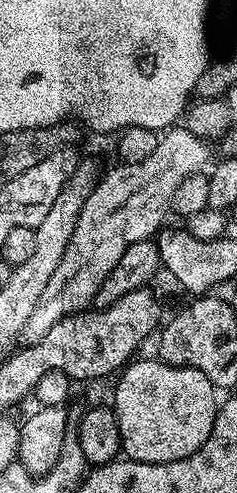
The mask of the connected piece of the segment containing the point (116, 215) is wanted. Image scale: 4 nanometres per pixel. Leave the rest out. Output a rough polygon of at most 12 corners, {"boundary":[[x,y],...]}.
{"boundary":[[178,125],[99,178],[21,338],[89,308],[180,181],[211,162]]}

